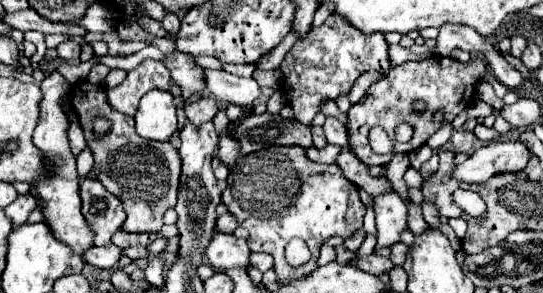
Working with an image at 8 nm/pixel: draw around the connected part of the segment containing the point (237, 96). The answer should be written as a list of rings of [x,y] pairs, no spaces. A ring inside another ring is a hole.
[[[204,70],[204,80],[206,90],[220,102],[252,106],[252,102],[260,96],[260,86],[254,78],[240,78],[226,74],[224,70]]]

